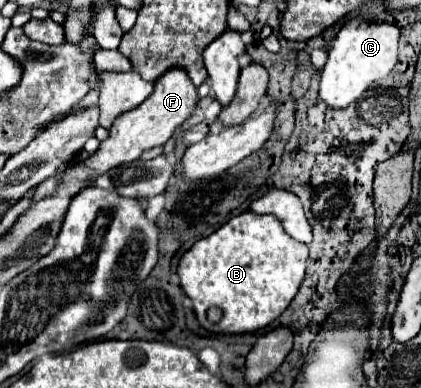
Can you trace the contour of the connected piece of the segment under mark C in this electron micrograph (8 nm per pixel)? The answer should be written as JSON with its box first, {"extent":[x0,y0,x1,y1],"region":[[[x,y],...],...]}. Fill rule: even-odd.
{"extent":[318,17,398,109],"region":[[[358,17],[348,21],[328,47],[328,61],[322,69],[318,99],[332,109],[346,109],[378,79],[386,79],[398,61],[398,27],[392,23],[368,23]]]}

